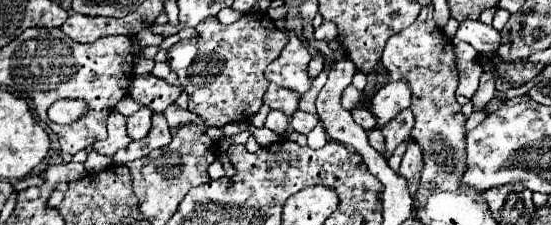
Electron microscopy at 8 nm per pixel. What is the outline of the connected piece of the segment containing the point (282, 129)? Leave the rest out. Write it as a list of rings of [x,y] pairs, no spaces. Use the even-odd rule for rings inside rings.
[[[270,111],[264,125],[266,125],[268,129],[276,131],[278,135],[282,135],[282,133],[286,133],[286,129],[288,129],[288,121],[290,121],[290,119],[284,117],[280,111]]]

